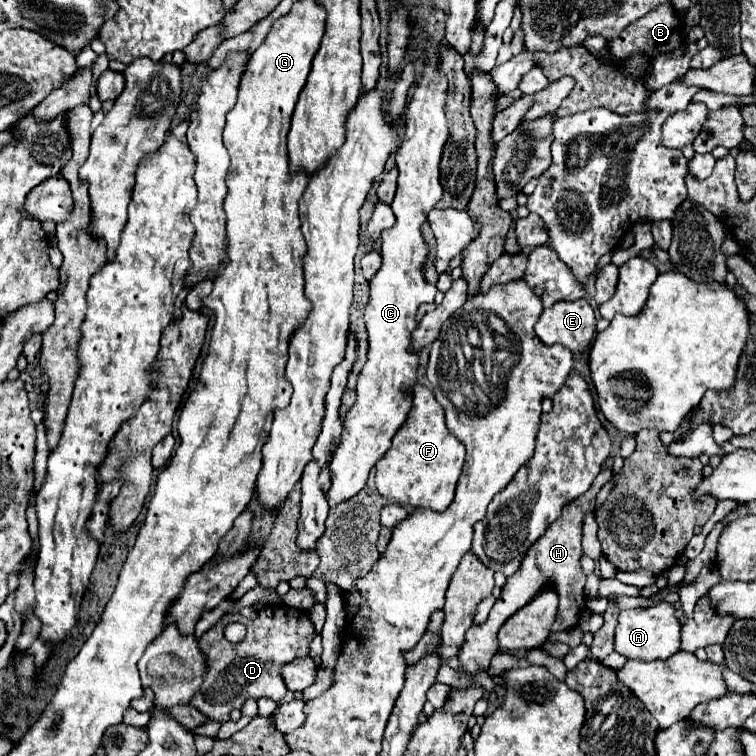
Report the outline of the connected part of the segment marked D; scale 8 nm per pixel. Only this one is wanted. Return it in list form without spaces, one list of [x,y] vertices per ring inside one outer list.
[[[284,603],[258,611],[258,617],[254,621],[242,619],[246,625],[246,637],[240,643],[230,643],[224,637],[224,627],[232,621],[240,623],[240,615],[224,615],[198,639],[198,647],[206,657],[208,669],[200,693],[196,693],[196,697],[190,701],[190,705],[204,713],[208,719],[220,723],[226,723],[230,719],[230,711],[240,709],[250,697],[268,697],[278,703],[288,691],[280,677],[280,667],[296,657],[308,657],[308,645],[314,639],[314,625],[308,615]]]

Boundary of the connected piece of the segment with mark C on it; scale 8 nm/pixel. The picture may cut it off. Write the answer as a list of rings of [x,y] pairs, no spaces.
[[[434,47],[424,51],[424,69],[422,69],[420,81],[416,85],[416,91],[414,91],[410,103],[406,105],[406,109],[402,113],[404,137],[402,137],[402,143],[396,151],[396,167],[400,171],[400,175],[398,175],[398,191],[396,191],[396,197],[392,201],[396,225],[392,229],[386,229],[380,237],[382,239],[382,269],[370,281],[370,301],[368,301],[366,315],[364,315],[364,323],[366,323],[368,337],[370,337],[368,361],[358,375],[358,385],[356,385],[358,401],[346,413],[342,443],[332,457],[332,485],[328,489],[328,505],[330,507],[336,507],[338,503],[352,499],[354,495],[358,495],[366,487],[366,479],[368,479],[370,469],[388,451],[394,433],[406,421],[408,411],[412,407],[412,399],[408,395],[404,395],[404,387],[412,387],[416,383],[416,369],[418,369],[418,355],[408,351],[408,347],[412,343],[412,331],[418,325],[414,315],[422,303],[432,303],[434,295],[436,295],[436,287],[430,285],[428,281],[424,281],[424,277],[422,277],[422,265],[426,261],[428,249],[426,249],[426,243],[422,239],[420,227],[426,221],[424,219],[426,211],[430,211],[442,197],[440,159],[442,159],[444,143],[448,139],[448,125],[446,125],[446,117],[444,117],[444,97],[446,97],[448,85],[444,81],[444,73],[438,73],[438,65],[440,65],[438,57],[440,57],[440,53]]]

